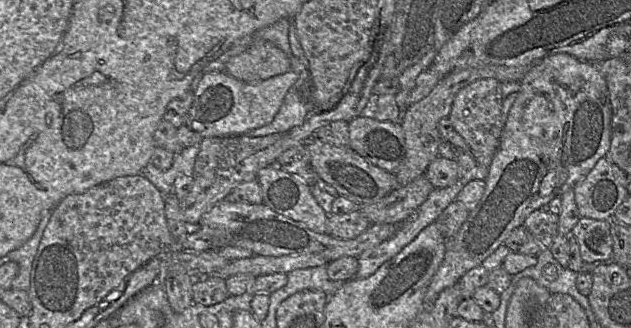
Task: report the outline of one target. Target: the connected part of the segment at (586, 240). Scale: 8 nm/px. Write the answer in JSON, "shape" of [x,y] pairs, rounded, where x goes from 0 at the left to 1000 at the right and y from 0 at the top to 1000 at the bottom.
{"shape":[[[919,662],[905,713],[914,729],[919,780],[926,802],[970,790],[971,732],[967,674]]]}

